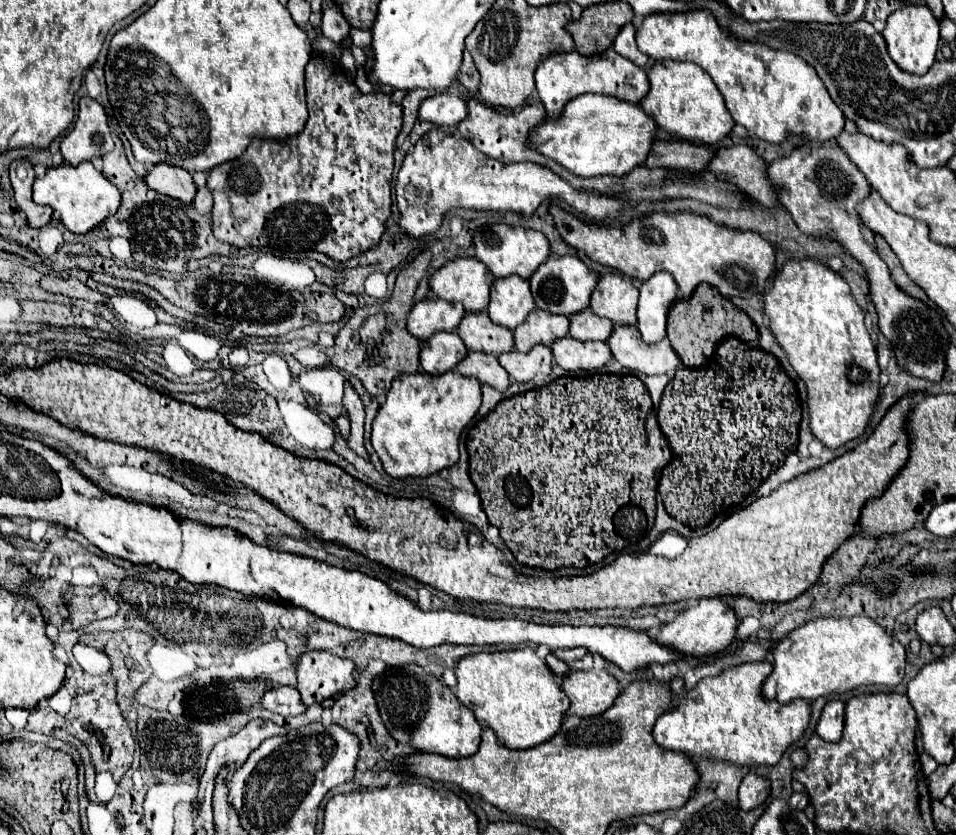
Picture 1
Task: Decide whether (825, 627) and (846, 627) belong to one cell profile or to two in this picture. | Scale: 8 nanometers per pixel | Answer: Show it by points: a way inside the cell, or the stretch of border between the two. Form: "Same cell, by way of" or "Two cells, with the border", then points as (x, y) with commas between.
Same cell, by way of (836, 632)

